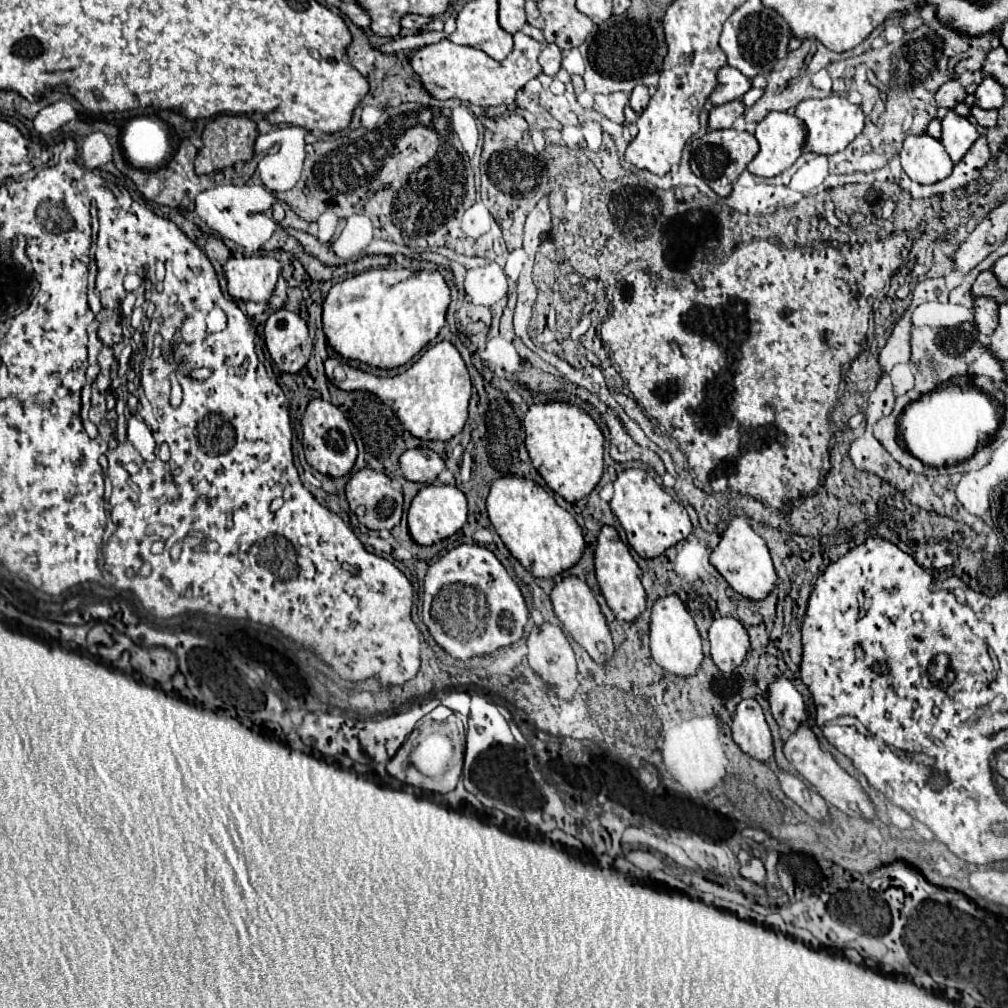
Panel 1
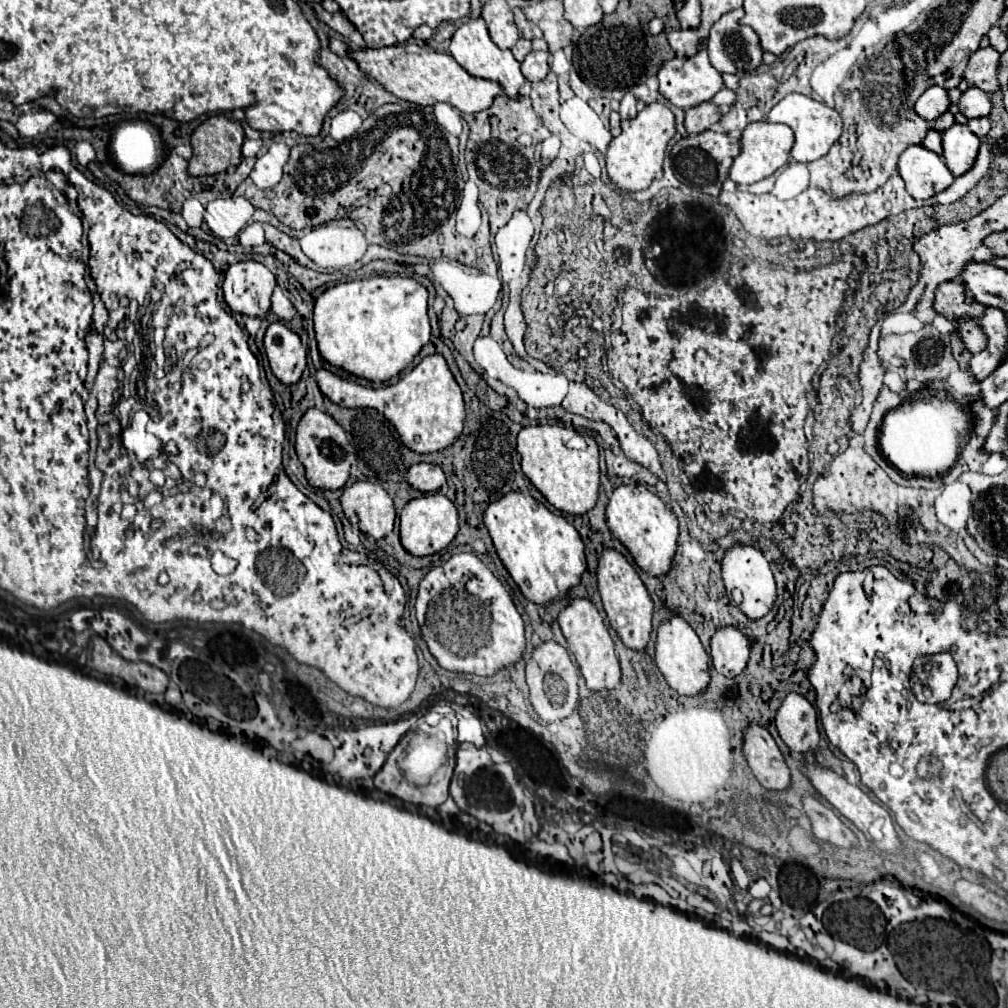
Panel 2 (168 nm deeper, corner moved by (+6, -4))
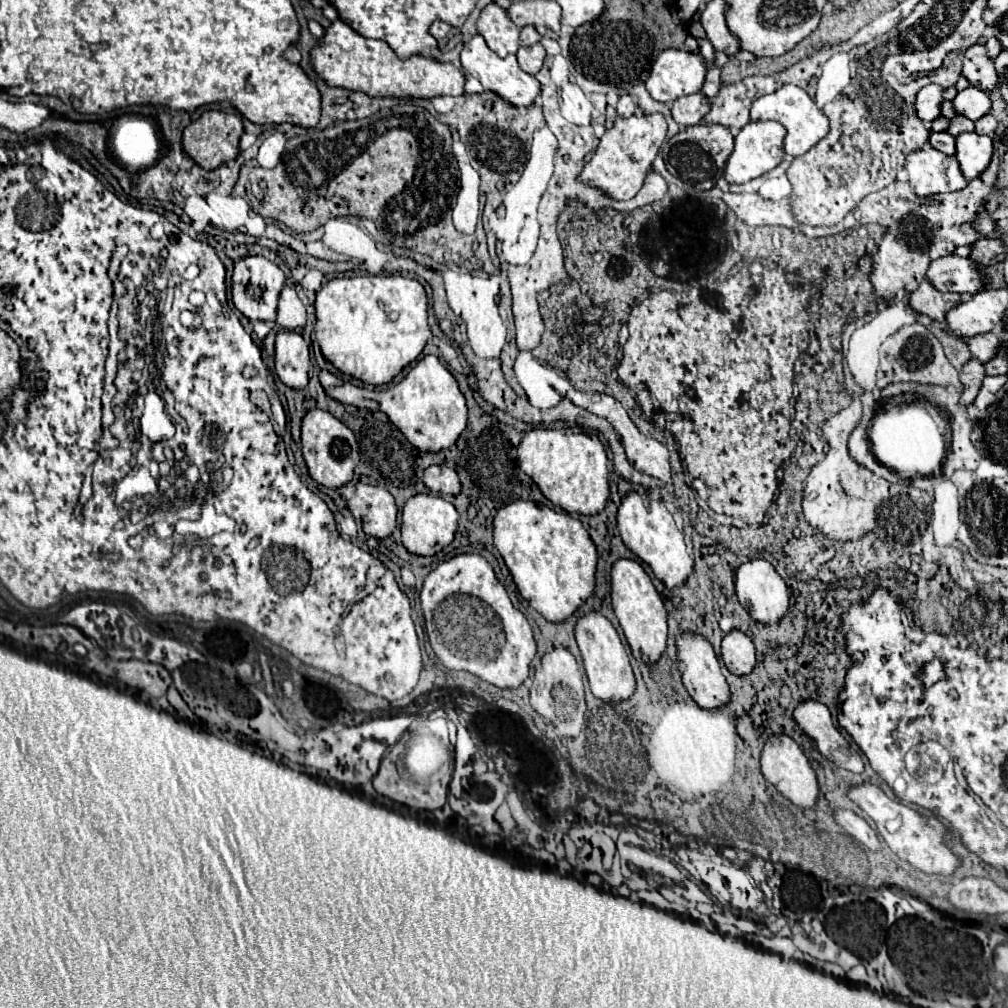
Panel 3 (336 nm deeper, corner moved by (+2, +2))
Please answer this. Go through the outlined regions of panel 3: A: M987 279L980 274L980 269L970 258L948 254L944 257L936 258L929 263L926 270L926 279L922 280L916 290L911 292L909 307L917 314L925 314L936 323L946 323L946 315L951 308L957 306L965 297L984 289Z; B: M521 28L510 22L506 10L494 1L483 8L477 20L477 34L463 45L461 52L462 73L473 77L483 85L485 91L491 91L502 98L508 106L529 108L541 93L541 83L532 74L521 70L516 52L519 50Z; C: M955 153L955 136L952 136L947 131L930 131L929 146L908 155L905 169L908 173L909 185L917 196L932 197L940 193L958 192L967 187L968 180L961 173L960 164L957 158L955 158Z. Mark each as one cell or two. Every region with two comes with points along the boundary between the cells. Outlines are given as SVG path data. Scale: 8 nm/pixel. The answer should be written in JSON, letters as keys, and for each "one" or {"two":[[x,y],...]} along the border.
{"A":{"two":[[925,280],[940,291],[953,291],[966,296]]},"B":{"two":[[477,33],[484,39],[485,44],[499,57],[505,57],[509,54],[515,55]]},"C":{"two":[[929,146],[938,149],[942,153],[954,155]]}}

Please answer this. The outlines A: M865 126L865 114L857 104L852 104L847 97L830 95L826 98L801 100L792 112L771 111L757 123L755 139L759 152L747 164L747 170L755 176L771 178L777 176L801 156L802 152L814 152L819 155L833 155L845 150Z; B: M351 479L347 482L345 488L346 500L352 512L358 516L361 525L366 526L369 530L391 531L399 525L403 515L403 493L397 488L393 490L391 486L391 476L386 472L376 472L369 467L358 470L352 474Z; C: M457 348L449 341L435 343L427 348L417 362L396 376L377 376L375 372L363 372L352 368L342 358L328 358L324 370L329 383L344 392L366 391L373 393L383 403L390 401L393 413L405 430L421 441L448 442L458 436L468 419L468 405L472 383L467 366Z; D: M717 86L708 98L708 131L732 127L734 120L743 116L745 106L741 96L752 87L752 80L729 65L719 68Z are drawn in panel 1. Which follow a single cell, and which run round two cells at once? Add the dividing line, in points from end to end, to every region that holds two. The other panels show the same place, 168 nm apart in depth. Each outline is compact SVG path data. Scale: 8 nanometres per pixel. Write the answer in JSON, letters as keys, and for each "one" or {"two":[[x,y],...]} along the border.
{"A":{"two":[[791,113],[802,122],[805,128],[805,137],[801,149],[803,151]]},"B":"one","C":"one","D":{"two":[[739,99],[724,103],[709,106]]}}

